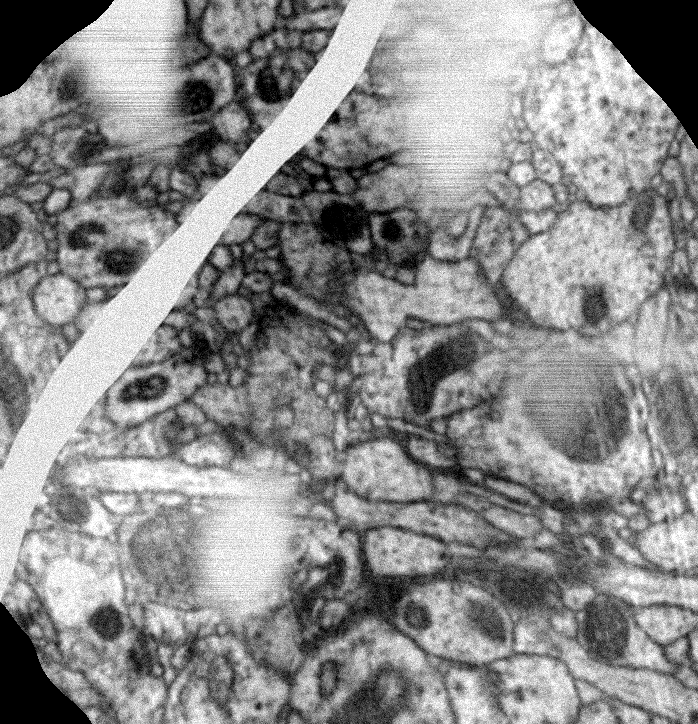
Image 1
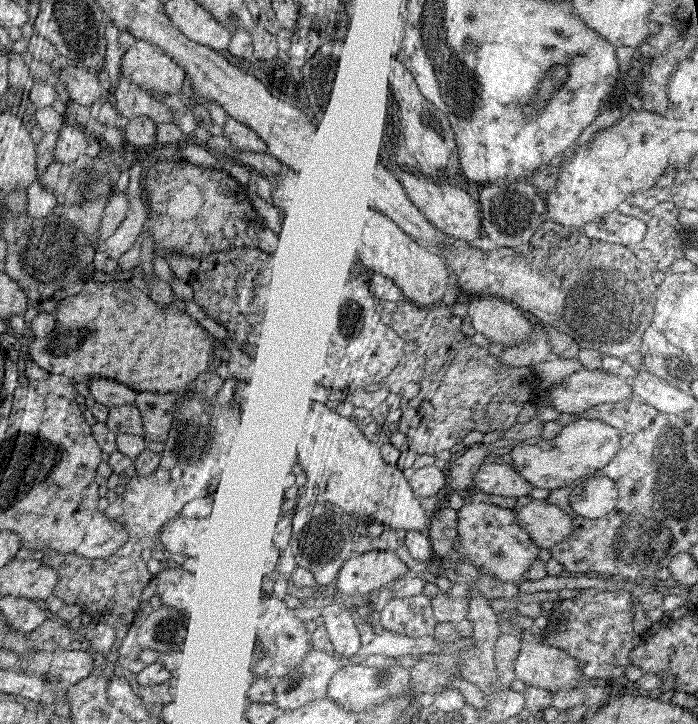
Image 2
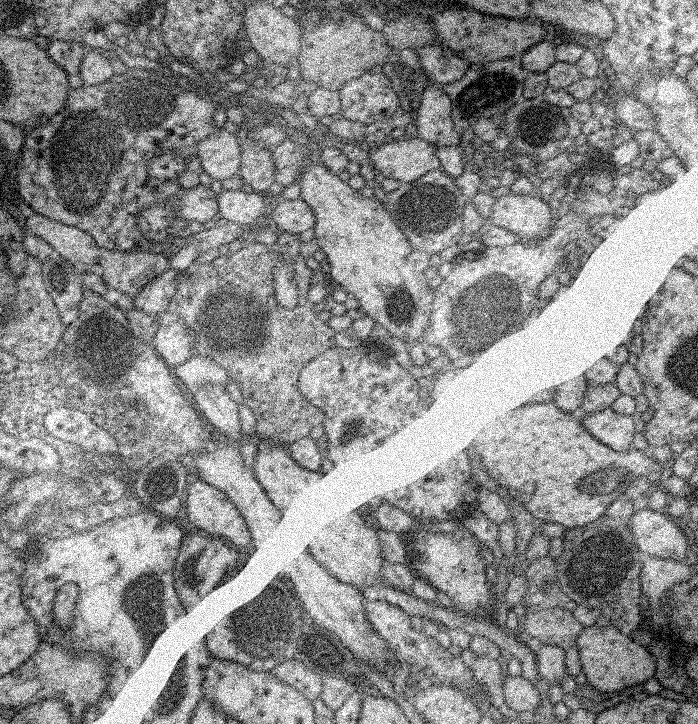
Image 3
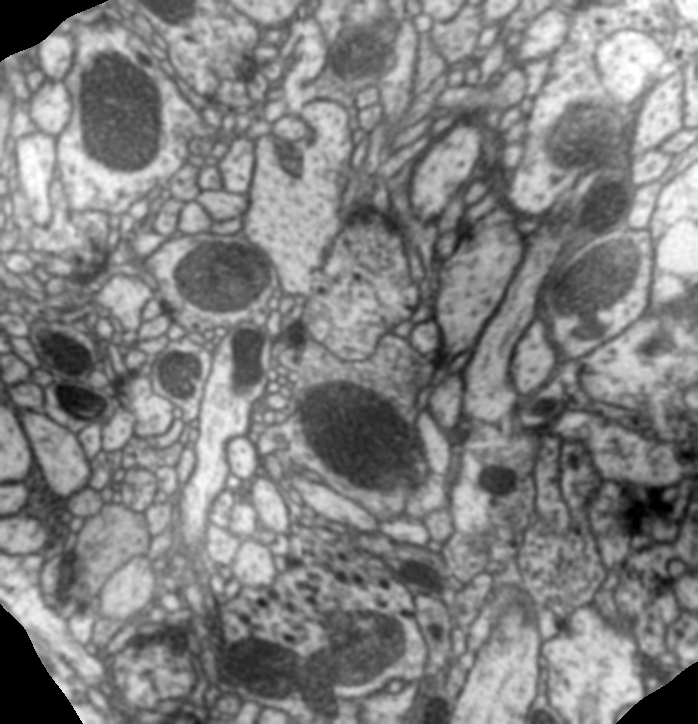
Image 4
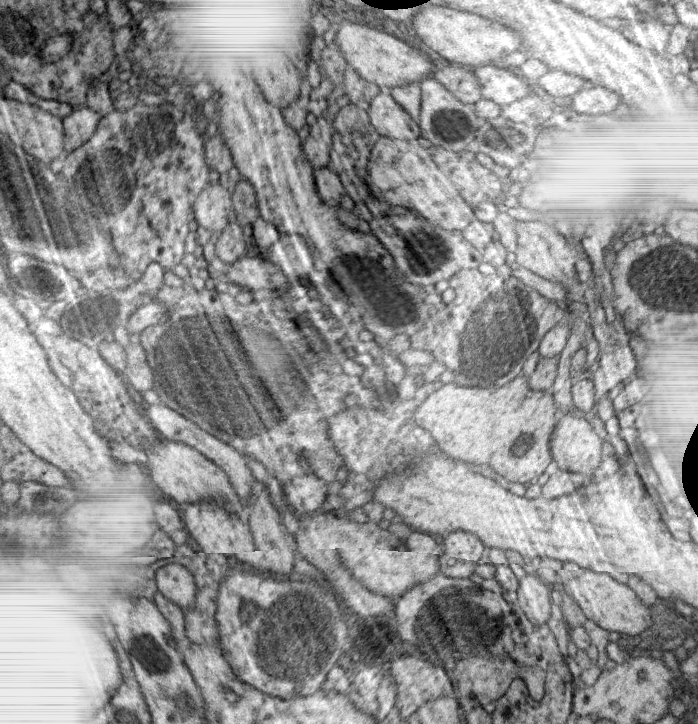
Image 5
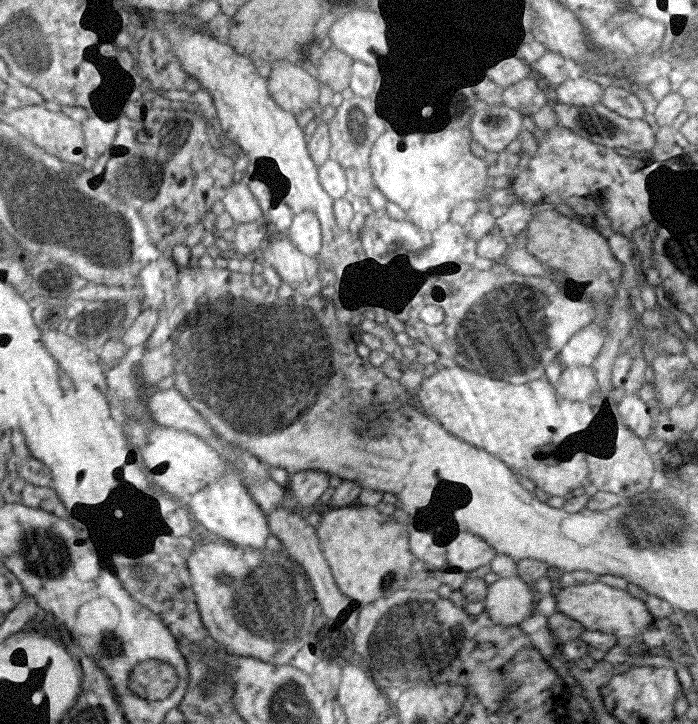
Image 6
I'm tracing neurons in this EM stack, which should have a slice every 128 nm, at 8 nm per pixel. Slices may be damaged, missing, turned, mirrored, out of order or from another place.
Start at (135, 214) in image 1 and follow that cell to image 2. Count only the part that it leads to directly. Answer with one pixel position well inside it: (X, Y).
(490, 538)

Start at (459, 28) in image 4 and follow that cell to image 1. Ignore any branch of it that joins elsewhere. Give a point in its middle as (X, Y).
(681, 415)

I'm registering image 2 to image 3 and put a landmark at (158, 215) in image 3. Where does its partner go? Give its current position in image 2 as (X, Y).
(586, 448)

